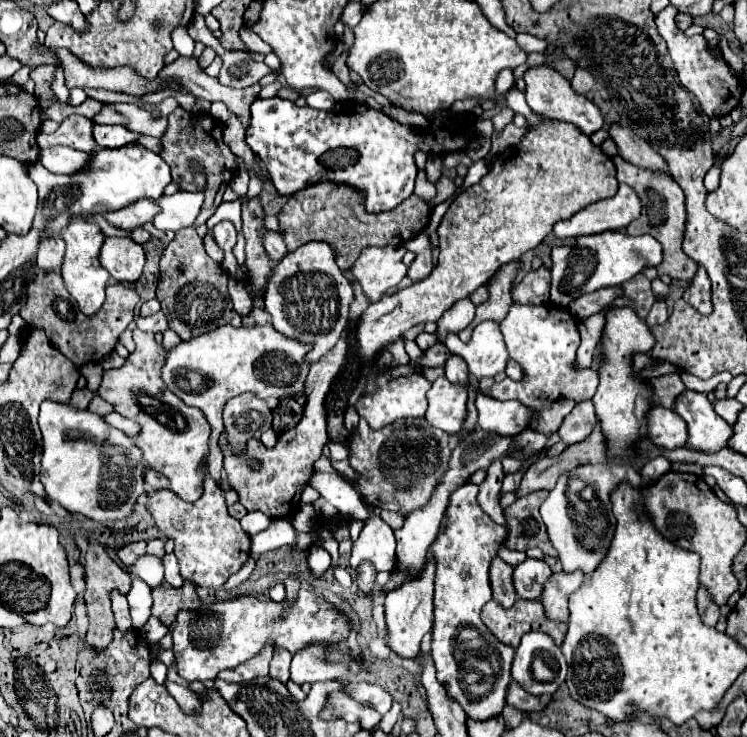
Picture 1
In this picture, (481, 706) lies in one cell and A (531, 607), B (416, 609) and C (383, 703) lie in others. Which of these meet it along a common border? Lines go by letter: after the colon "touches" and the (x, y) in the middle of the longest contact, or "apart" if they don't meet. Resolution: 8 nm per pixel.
A: touches (491, 631)
B: touches (432, 591)
C: apart

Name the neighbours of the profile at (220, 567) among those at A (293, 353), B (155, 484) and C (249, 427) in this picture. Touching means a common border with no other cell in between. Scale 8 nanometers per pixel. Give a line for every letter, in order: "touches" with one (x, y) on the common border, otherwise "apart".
A: touches (211, 477)
B: touches (158, 490)
C: apart

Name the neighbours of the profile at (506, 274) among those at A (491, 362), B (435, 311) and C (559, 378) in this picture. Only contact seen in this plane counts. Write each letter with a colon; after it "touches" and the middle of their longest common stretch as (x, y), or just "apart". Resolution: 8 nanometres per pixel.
A: touches (474, 329)
B: touches (501, 267)
C: touches (506, 314)

